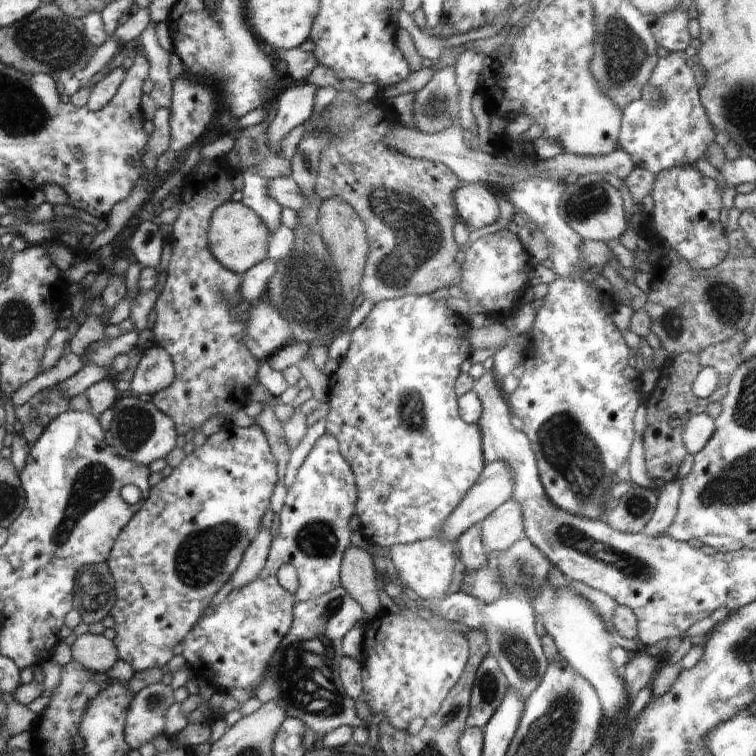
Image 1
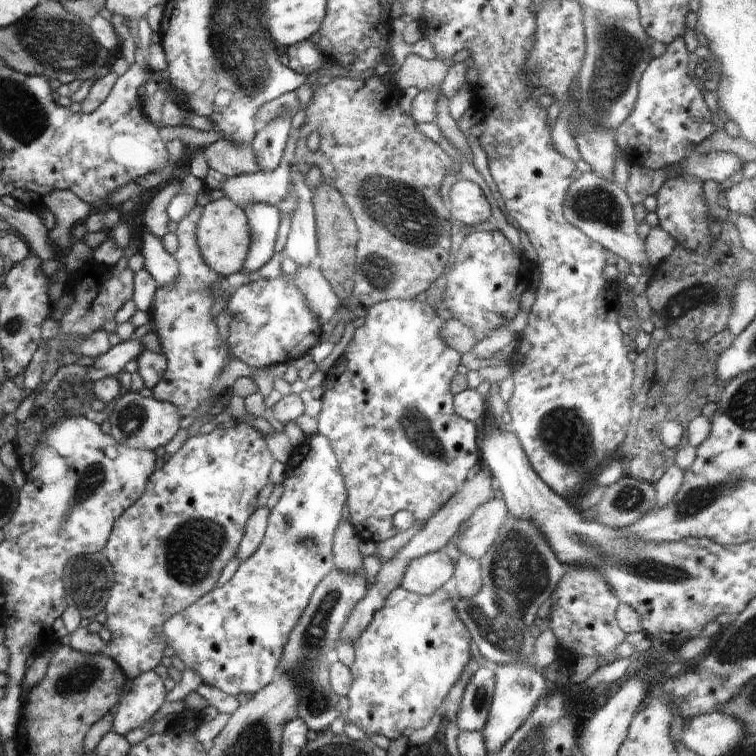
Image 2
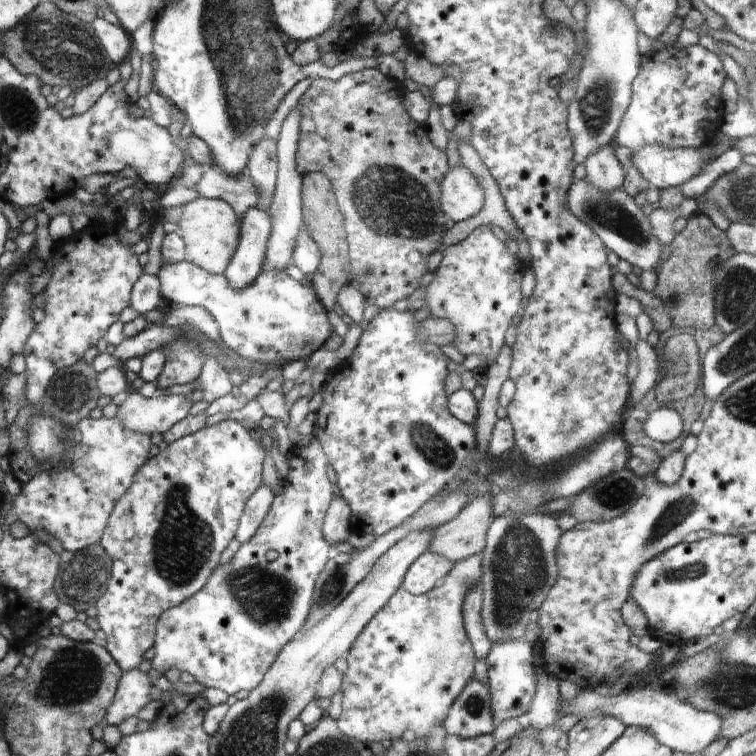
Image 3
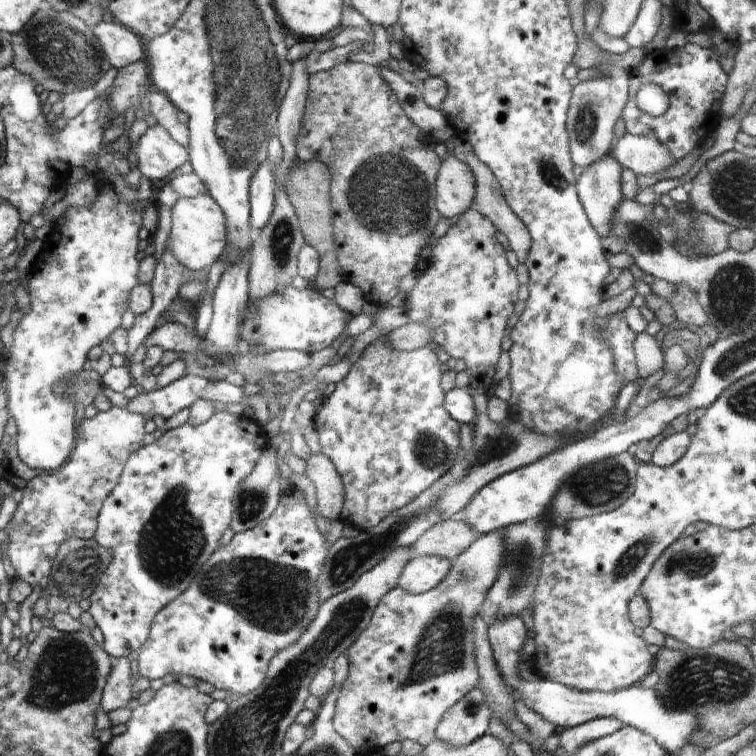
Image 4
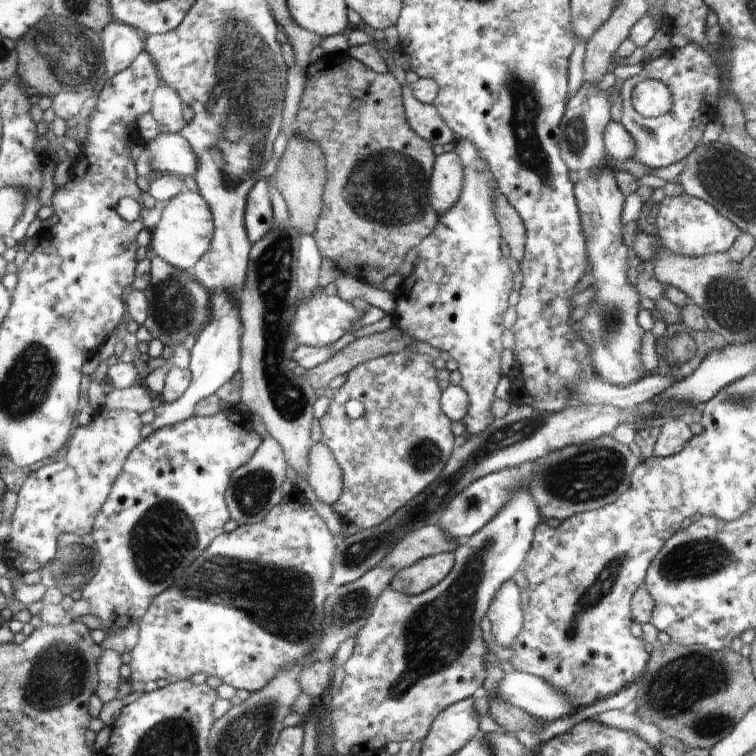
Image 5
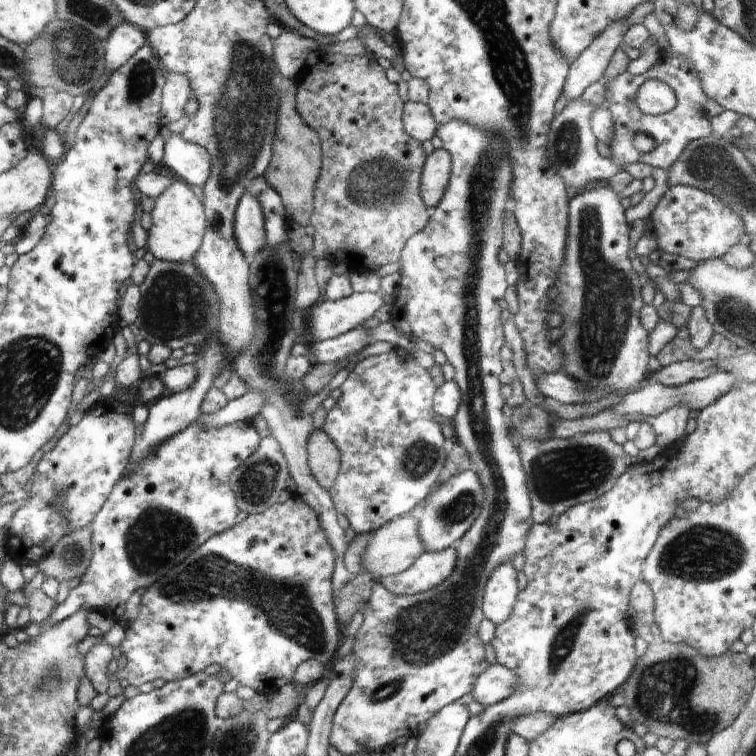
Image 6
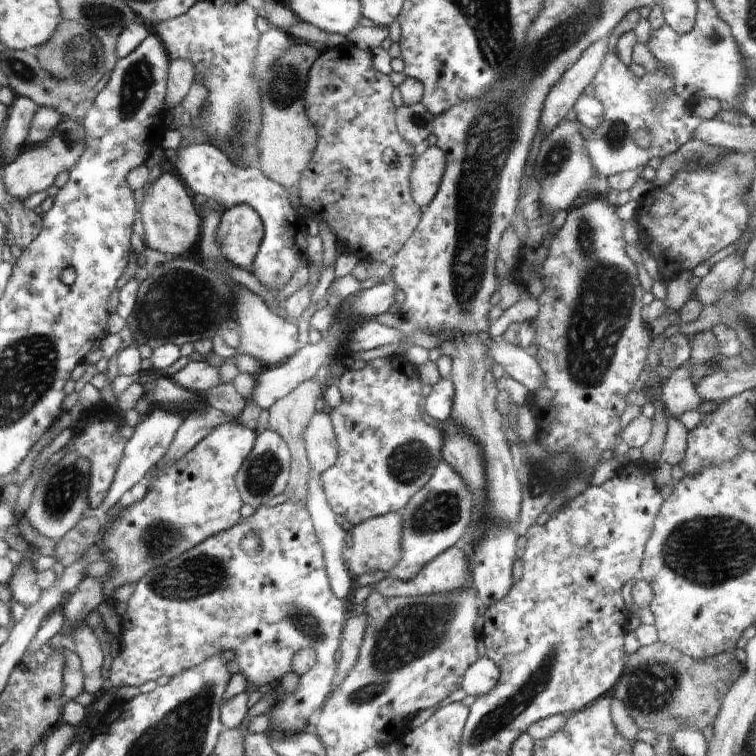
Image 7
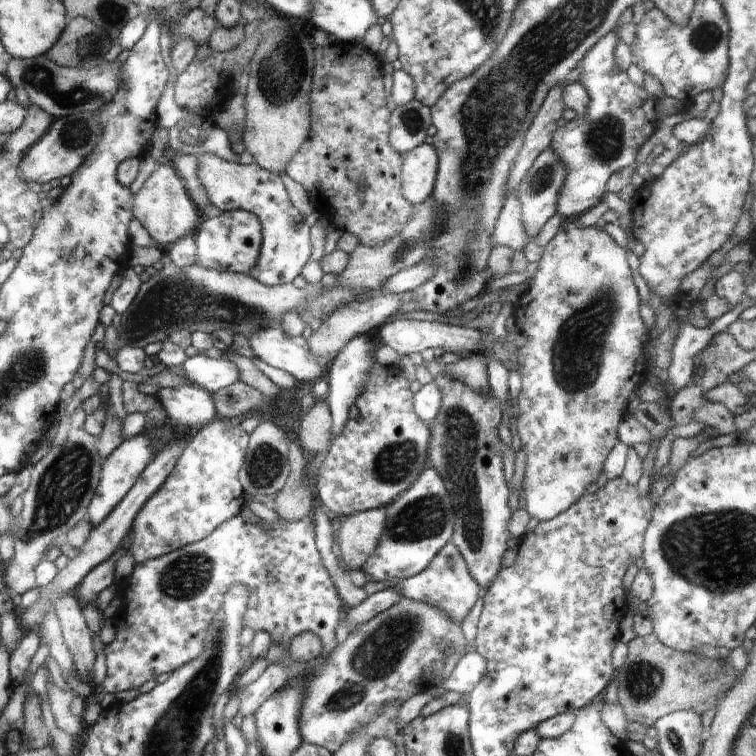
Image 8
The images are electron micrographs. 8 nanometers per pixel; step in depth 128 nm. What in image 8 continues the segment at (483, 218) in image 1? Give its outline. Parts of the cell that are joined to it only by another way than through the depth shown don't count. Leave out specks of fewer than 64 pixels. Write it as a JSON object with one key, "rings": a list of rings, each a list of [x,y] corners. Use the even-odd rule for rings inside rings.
{"rings":[[[423,143],[401,155],[401,194],[413,206],[424,203],[434,191],[439,159],[434,146]]]}

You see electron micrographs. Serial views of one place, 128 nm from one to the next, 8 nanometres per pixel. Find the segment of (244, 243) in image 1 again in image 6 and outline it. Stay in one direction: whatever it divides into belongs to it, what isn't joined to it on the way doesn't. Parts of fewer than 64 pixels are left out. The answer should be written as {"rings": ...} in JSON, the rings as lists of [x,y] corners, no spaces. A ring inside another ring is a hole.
{"rings":[[[174,177],[167,188],[162,191],[158,197],[154,198],[154,208],[150,212],[152,217],[152,227],[147,231],[148,241],[146,251],[151,252],[156,259],[164,261],[180,261],[182,263],[194,263],[195,255],[200,249],[203,235],[205,234],[205,213],[200,200],[196,198],[195,192],[183,181]]]}

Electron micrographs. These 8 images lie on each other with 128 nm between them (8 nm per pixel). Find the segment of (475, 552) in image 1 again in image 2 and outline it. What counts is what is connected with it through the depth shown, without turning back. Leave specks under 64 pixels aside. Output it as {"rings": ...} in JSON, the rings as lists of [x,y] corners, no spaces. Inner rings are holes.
{"rings":[[[461,555],[455,562],[454,580],[456,595],[463,600],[471,600],[482,589],[481,569],[477,559]]]}

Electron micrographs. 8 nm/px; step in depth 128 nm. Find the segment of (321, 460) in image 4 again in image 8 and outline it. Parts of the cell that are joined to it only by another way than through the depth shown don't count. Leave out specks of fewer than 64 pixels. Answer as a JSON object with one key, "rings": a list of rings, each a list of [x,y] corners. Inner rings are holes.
{"rings":[[[317,399],[308,413],[304,413],[298,430],[298,444],[309,454],[328,450],[331,436],[331,413],[323,399]]]}

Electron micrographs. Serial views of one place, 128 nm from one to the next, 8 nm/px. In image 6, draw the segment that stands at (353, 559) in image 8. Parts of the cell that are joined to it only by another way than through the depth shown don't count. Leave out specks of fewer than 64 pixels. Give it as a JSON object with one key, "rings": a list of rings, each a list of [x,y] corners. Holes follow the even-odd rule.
{"rings":[[[402,515],[370,532],[363,553],[363,571],[368,572],[374,578],[388,577],[401,574],[406,571],[423,553],[426,552],[418,537],[418,524],[415,516]]]}

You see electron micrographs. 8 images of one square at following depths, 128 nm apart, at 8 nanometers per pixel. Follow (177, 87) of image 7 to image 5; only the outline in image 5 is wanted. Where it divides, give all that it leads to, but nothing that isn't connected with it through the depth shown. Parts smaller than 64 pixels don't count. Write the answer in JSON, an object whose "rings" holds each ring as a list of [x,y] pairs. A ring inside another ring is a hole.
{"rings":[[[164,82],[154,92],[152,116],[161,127],[165,127],[170,133],[178,133],[188,124],[182,113],[185,105],[176,92]]]}

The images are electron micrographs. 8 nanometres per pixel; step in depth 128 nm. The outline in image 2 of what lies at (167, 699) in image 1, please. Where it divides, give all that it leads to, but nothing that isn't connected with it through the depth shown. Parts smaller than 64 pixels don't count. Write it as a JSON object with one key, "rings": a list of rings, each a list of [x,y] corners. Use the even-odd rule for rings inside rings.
{"rings":[[[149,671],[131,680],[125,697],[118,702],[112,731],[125,736],[130,730],[142,727],[166,701],[163,680],[156,671]]]}

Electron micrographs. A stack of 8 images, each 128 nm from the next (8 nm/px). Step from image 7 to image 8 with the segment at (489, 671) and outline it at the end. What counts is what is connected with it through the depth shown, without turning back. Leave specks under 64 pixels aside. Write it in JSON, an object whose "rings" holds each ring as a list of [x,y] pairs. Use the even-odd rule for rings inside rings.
{"rings":[[[466,652],[455,663],[443,686],[447,691],[469,694],[486,675],[486,668],[485,659],[479,653]]]}

